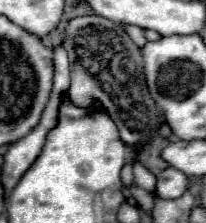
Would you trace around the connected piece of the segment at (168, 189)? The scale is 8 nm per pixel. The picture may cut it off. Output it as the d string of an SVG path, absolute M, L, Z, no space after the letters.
M166 168L162 170L158 176L158 182L156 182L156 196L158 198L180 198L184 194L184 190L188 188L188 176L182 174L180 170L174 170L174 168Z

